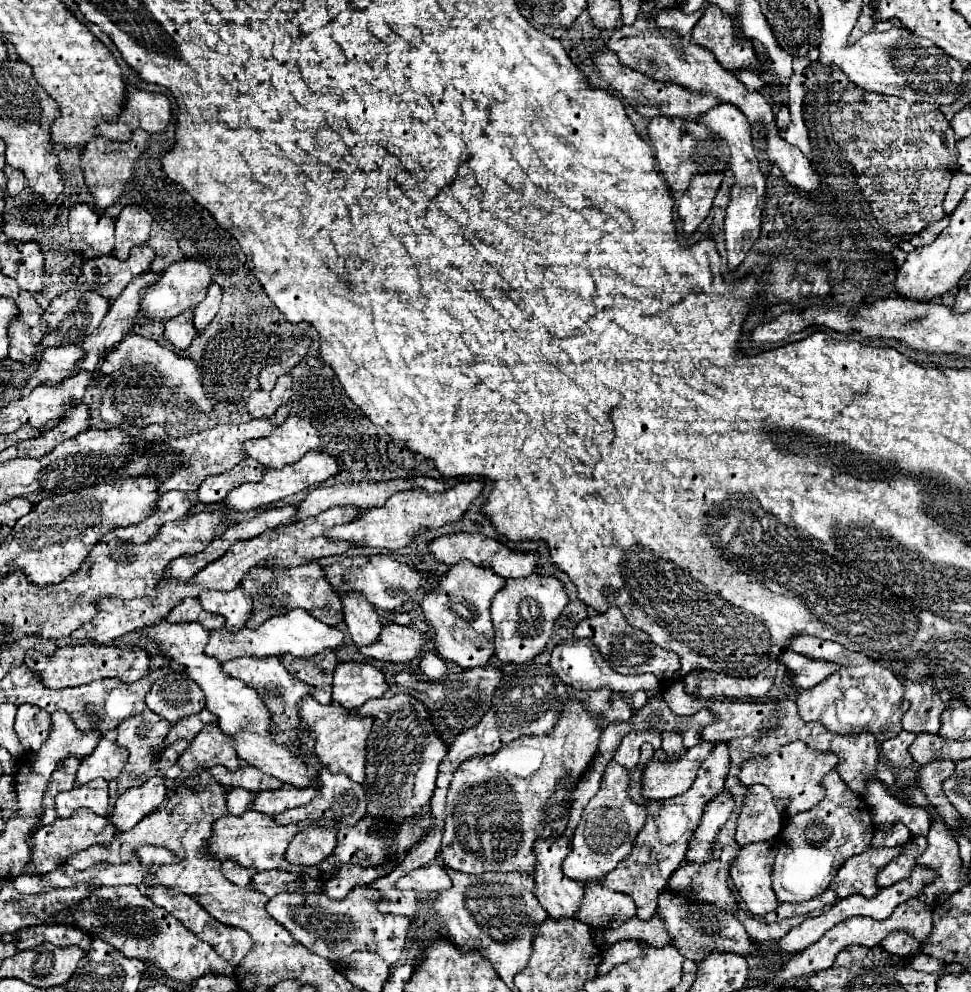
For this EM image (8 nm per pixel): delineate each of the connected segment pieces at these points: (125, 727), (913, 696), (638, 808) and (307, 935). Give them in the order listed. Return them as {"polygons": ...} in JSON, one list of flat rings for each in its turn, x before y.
{"polygons":[[[148,709,134,717,128,717,118,725,118,743,124,745,130,753,126,763,126,771,134,775,142,775,152,765,152,755,156,755,158,745,170,731,170,723]],[[906,681,906,699,910,701,910,709,902,717,902,725,906,731,926,731,938,733,940,729,940,715,946,709,940,695,932,691,930,683,912,683]],[[610,761,602,777,600,791,590,799,576,827,576,833,572,837,572,851,562,863,562,871,566,877,582,883,602,881,612,869,616,869,622,859,626,859,626,855,630,855,632,843,646,823,646,807,630,799,628,787,630,773,616,761]],[[356,887,348,893,348,897,334,901,326,893,318,895,300,895,300,893,278,893,274,895,266,911,274,917,290,935,302,943,312,953,326,957,330,961,340,961,354,951,368,951,382,957,386,963,396,963,400,959,402,947,406,943,406,931,410,927,410,917,400,915,384,915,378,913,376,901,380,899,380,891]]]}

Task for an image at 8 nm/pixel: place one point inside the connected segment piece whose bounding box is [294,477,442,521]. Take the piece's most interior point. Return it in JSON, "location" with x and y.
{"location":[362,495]}

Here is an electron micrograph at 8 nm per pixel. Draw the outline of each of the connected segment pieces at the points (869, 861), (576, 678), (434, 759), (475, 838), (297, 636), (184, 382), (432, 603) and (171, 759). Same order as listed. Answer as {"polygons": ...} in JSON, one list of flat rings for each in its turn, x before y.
{"polygons":[[[904,845,894,849,870,847,866,849,866,853,858,853,850,857,850,861,846,861,832,877,830,889,838,897,848,897,854,893,860,893,864,897,874,897,880,891,880,887,876,885,876,873,884,869,902,851,904,851]],[[574,639,574,641,566,641,566,643,558,643,552,651,550,657,550,667,554,669,554,673,568,685,582,689,582,691,598,691,598,689,610,689,622,695,632,695,636,691,644,691,650,699,652,697,660,697,662,695,662,683,654,677,654,675,620,675,614,669,608,667,608,663,602,659,600,651,596,649,596,645,588,639]],[[396,693,386,699,370,699,366,705,352,709,354,715,374,717,374,733,368,737,366,795,368,813,384,819,406,819,428,805,434,793,434,781,440,761,446,757,446,741,434,729,428,709,408,693]],[[566,701,566,707,562,709,562,717,558,719,558,723,554,725,550,735,544,735,544,737,518,737,514,743,508,743,506,747,498,749,498,753,492,753,488,757,470,757,470,761,464,761,464,765,460,765,454,771,454,777,450,781,450,787,448,787,448,797,446,797,446,823,444,823,444,835,442,835,442,845,440,845,440,857,442,857,444,865,448,865,448,867,452,867,456,871,462,871,462,873,470,873,470,875,480,875,480,873,486,873,486,871,500,871,500,873,520,871,520,873,530,873,532,875,534,865,536,865,534,843,538,839,550,839,550,837,562,835,566,825,568,825,568,813,562,815,562,817,556,817,556,819,546,813,546,809,550,807,550,797,556,793,558,781,570,777,570,781,574,785,578,781,576,771,580,771,580,777,582,777,582,773,586,773,586,769,590,767,590,761,594,759,594,753,598,751,600,733,602,733,602,729,600,729,598,721,580,705,580,701]],[[294,609,286,615,270,617,264,621,258,629,240,629,236,633,228,633,226,629,216,629,210,633,210,641,206,645,206,653,216,657,220,663,226,663,234,657,242,655,256,655,256,657,266,657,266,655,282,655,282,653,292,653,296,657,310,657,314,653,320,653,322,649,336,649,344,643,344,631,338,627,330,627,318,619,314,619,310,613,302,609]],[[126,333,126,337,122,337,122,341,104,357,102,365,100,365,100,371,102,373,112,373,120,367,126,367,126,365,140,365,140,363,150,363,156,371,162,373,162,377,166,379,166,385,174,389,176,395,182,395,186,401,192,401,192,405,200,407,202,411,210,411,210,399,208,395,204,393,202,389,202,379,200,379,200,371,196,367,194,361,190,359,184,359,184,357,178,357,174,351,158,345,156,341,152,339,146,339,142,335,136,335,136,333]],[[468,560,452,565,432,589,426,589,422,599,422,611,426,621,434,629,434,643,440,657,458,663,464,669,484,667,494,655,492,651,492,619,490,603,494,595,504,587,504,579,492,569,478,567]],[[176,741,172,747,167,747,166,751,159,754,159,773,169,779,176,779,180,776,182,769,178,767,177,759,184,749,189,747,188,741]]]}

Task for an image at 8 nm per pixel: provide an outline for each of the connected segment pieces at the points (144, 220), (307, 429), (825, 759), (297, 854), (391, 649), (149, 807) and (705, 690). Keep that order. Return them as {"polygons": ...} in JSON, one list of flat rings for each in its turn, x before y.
{"polygons":[[[126,205,116,219,116,247,114,255,126,259,134,245,144,245,150,237,152,217,142,205]],[[290,415,282,425,274,427,270,437,258,441,246,441,244,453,264,467,280,469,288,463,296,463,308,451,318,451,322,445,316,427,298,415]],[[794,741,776,749,768,757,752,757,750,761,746,761,738,773,738,779,744,785,754,785,754,783,766,785,774,795,780,815,788,819,806,809,812,809,814,805,818,805,818,801,822,801,824,797,822,777,836,767,838,767,838,757,834,757,834,753,818,753,802,741]],[[306,827,296,833,286,849,286,859,292,865,318,865,334,851,336,837,330,827]],[[386,623,380,639,374,645,362,647,360,653,390,663,412,663,422,655,424,645,426,637,420,631,396,623]],[[154,775,146,779,142,785,130,787,116,799,112,809,112,821,116,829,128,831,132,829,144,815,152,813,158,805,166,799,166,785,164,779]],[[694,671,684,677,686,691,702,699,760,699,766,697,774,677,760,673,756,677,728,677,712,671]]]}

